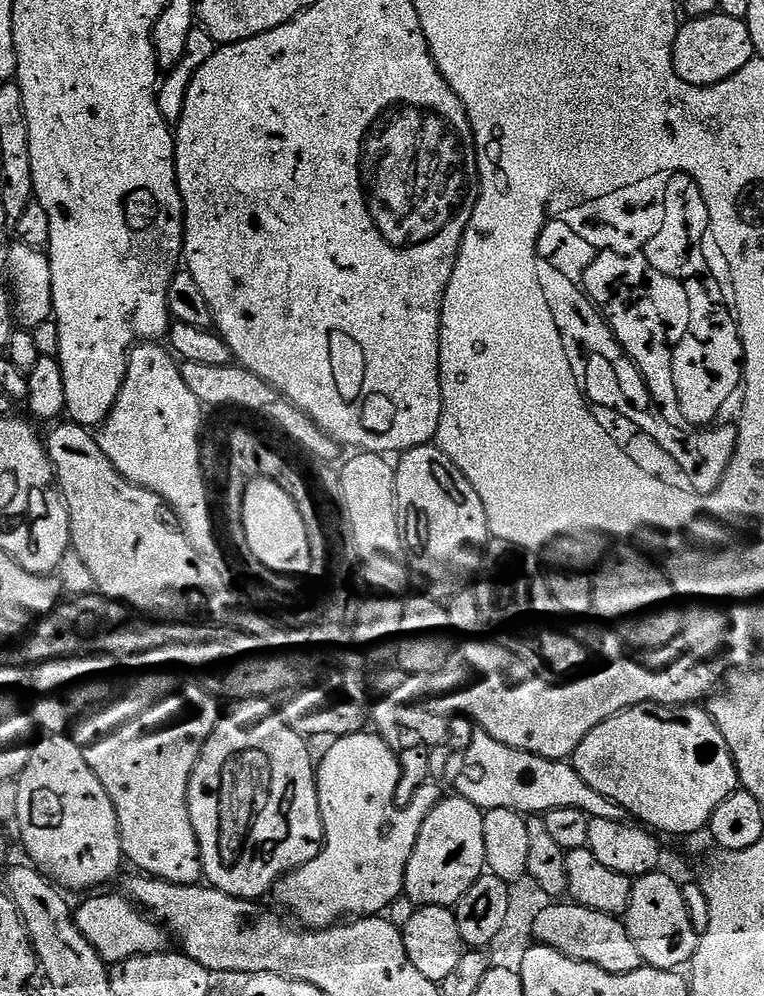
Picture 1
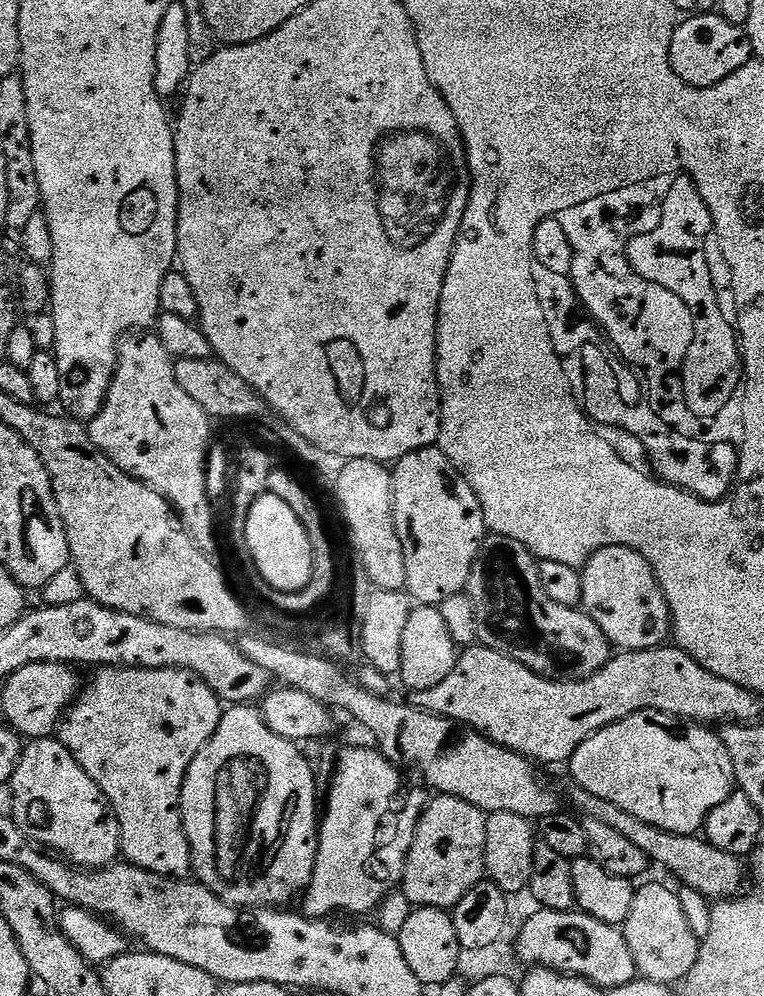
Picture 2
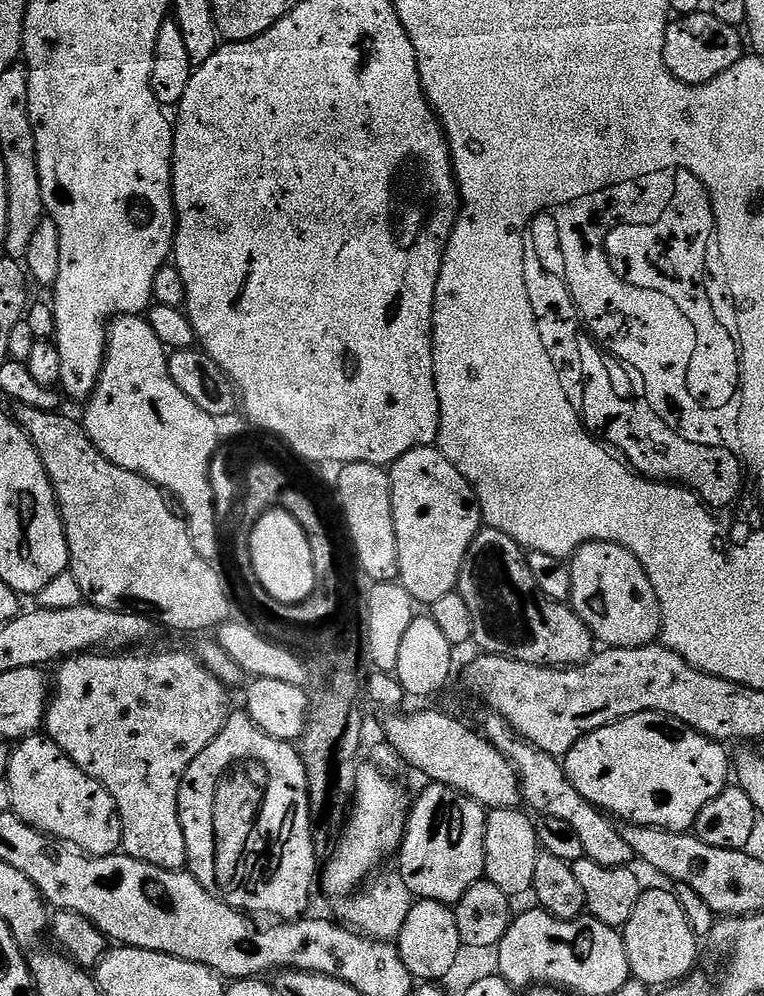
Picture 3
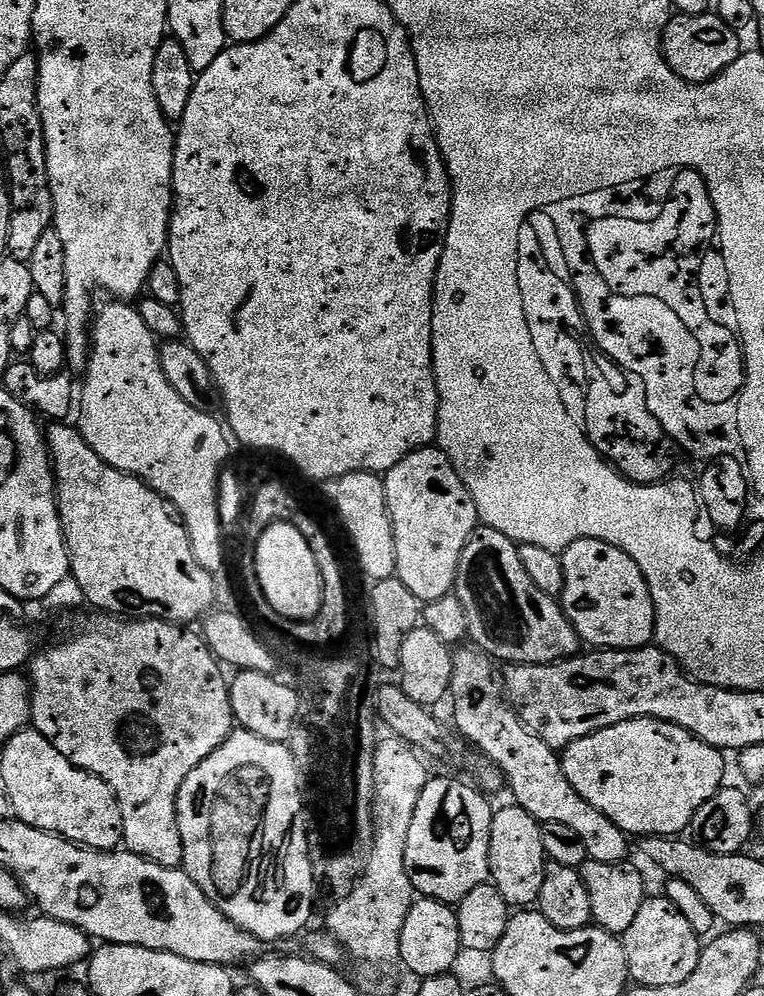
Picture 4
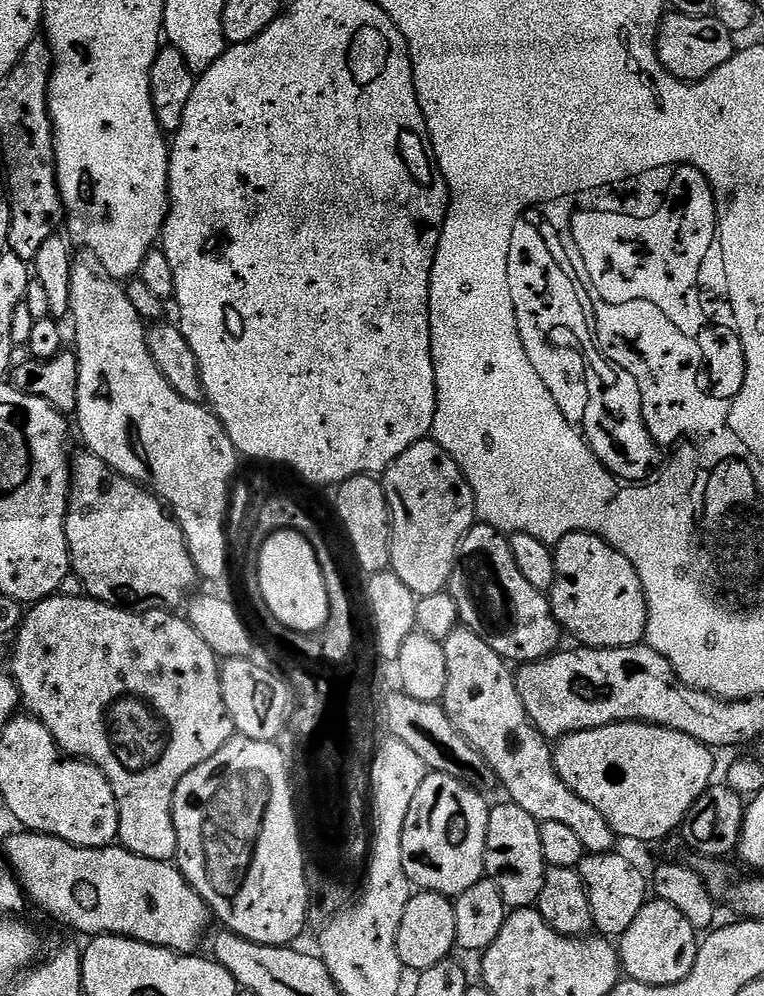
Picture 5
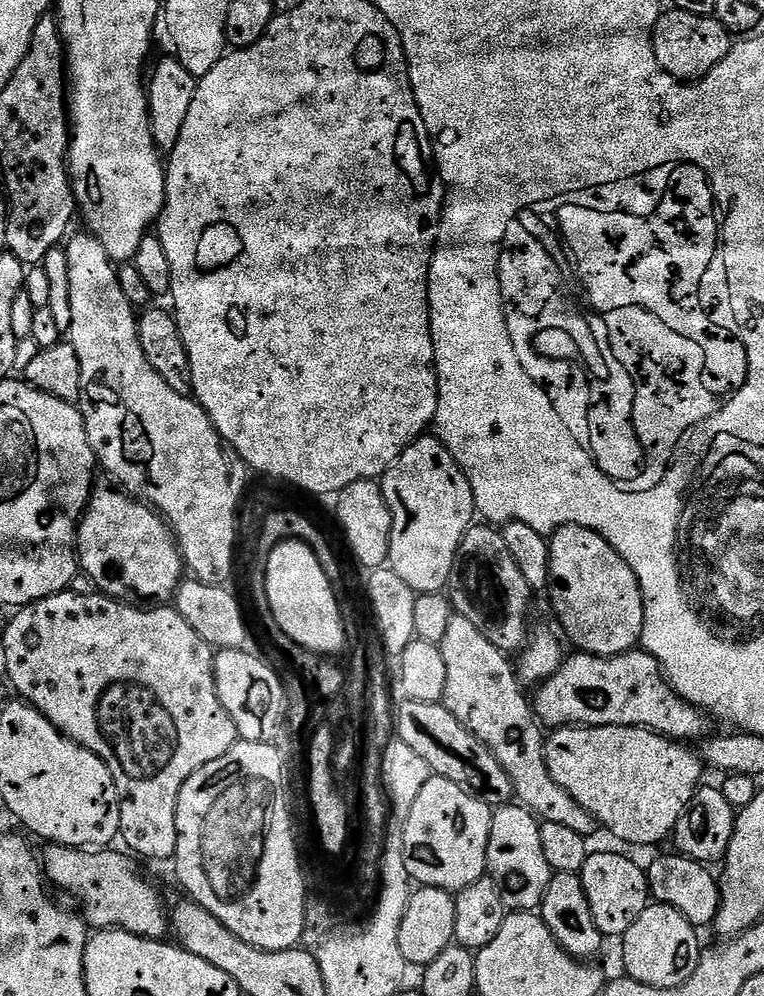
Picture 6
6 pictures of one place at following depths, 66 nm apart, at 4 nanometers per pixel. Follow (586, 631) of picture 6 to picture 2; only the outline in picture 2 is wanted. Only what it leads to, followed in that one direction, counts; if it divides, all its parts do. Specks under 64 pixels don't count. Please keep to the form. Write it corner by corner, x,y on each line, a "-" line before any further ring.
606,546
591,556
580,573
582,611
606,634
609,644
626,652
658,648
669,639
672,615
654,570
642,554
626,546

